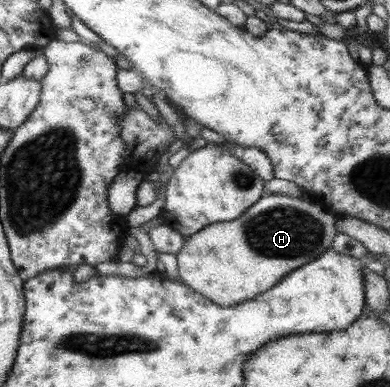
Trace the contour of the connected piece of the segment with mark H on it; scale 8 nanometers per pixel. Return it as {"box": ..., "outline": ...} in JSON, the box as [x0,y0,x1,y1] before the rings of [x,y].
{"box":[175,195,338,307],"outline":[[[288,195],[262,196],[251,207],[248,207],[239,218],[229,222],[213,223],[204,227],[197,233],[185,237],[181,251],[175,253],[178,263],[179,281],[197,291],[198,294],[204,295],[213,303],[223,307],[231,307],[249,299],[262,297],[265,291],[269,291],[274,285],[277,285],[277,283],[279,283],[279,281],[281,281],[289,272],[313,261],[317,256],[332,247],[331,243],[333,243],[333,237],[338,233],[335,223],[337,223],[337,216],[334,213],[320,204],[313,203],[305,196],[299,198],[289,197]]]}

